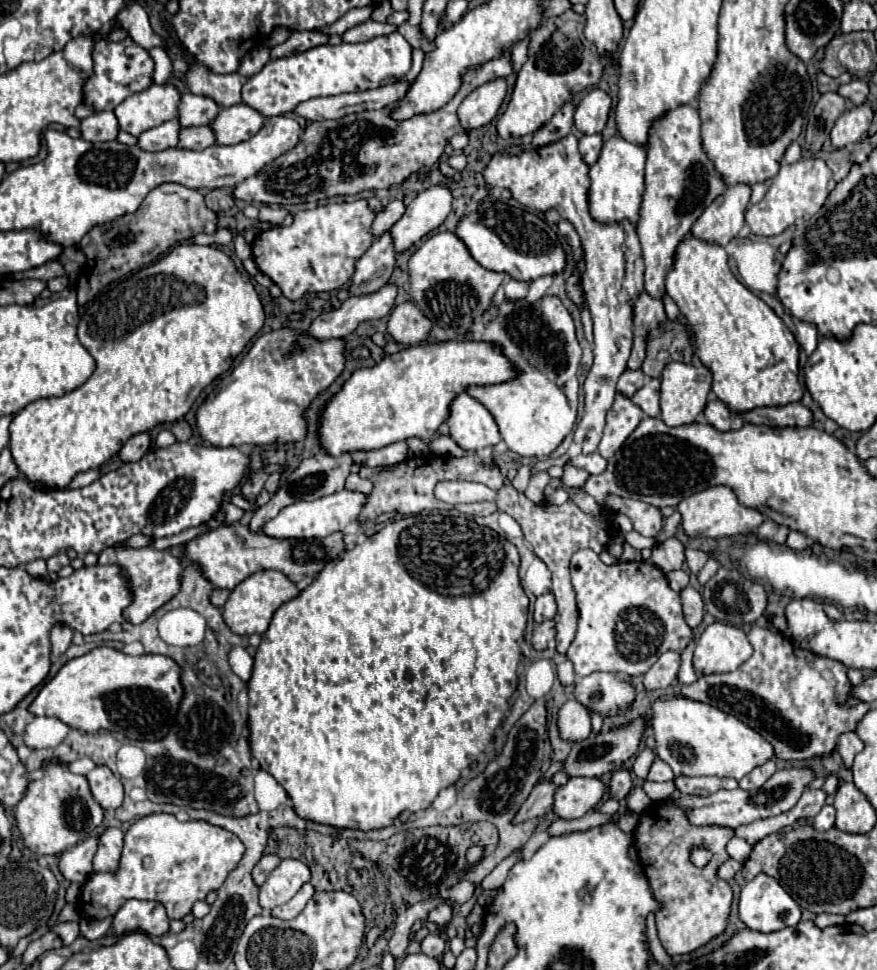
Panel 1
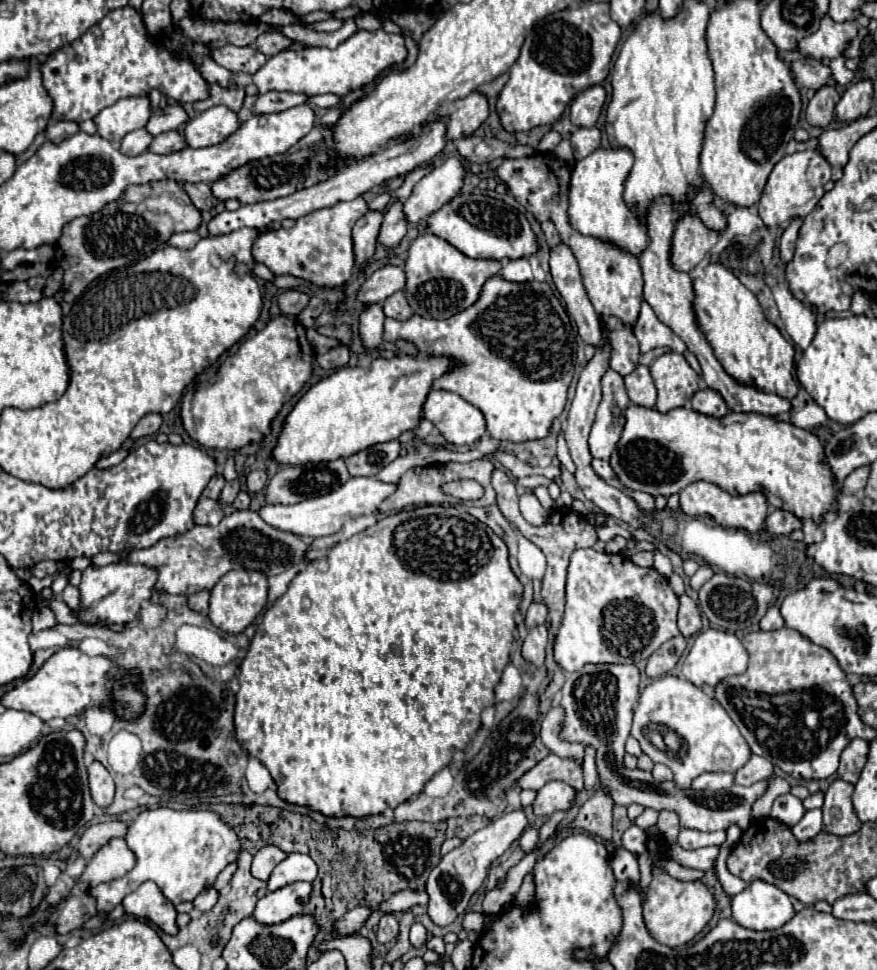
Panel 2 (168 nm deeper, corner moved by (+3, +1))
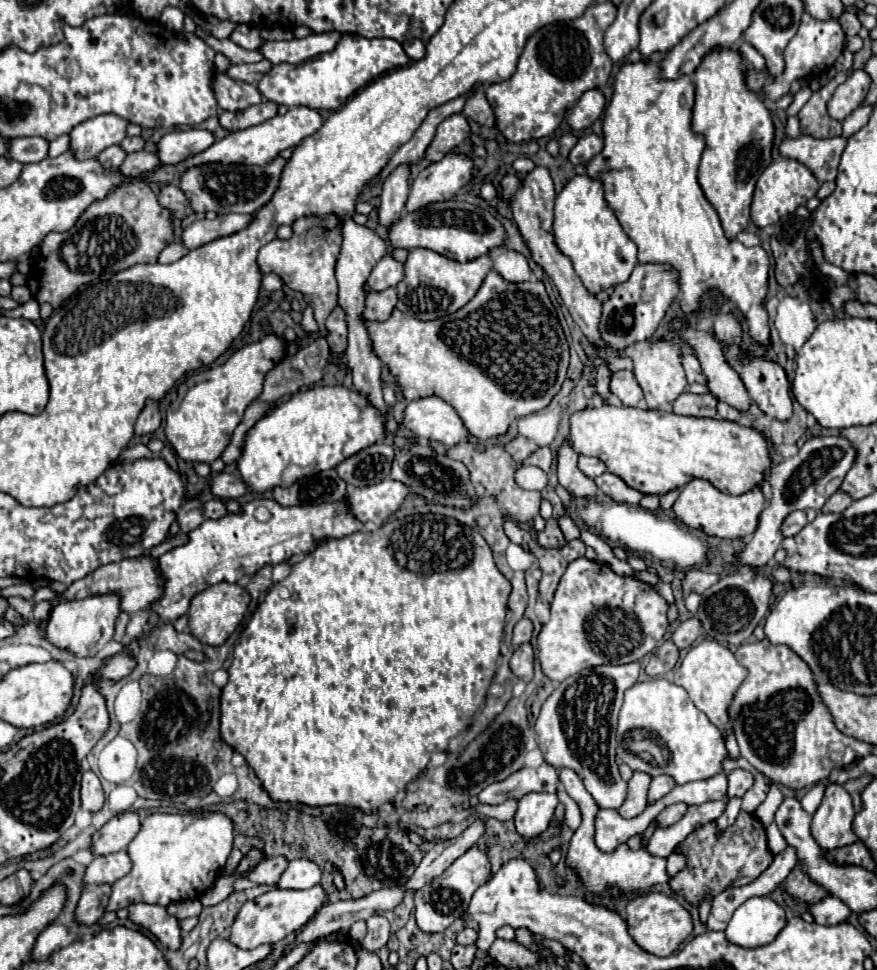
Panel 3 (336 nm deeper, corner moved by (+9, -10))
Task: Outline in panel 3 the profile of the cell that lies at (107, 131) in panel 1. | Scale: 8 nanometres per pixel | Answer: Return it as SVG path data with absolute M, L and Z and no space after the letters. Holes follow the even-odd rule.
M16 138L10 142L10 158L28 164L48 158L48 142L44 138Z

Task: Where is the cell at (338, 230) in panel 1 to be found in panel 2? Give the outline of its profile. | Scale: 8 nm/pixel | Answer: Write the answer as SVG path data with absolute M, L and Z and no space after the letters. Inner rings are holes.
M362 197L310 211L290 229L260 233L254 241L252 255L258 263L268 265L274 275L290 273L308 279L318 287L338 287L350 279L350 271L356 265L352 253L352 227L364 213L368 213L368 205Z

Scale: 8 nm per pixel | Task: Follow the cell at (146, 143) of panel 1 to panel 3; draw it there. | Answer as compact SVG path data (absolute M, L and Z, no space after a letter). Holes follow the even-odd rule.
M110 146L98 154L98 160L104 166L114 166L114 168L118 168L124 162L124 158L126 158L126 152L120 146Z

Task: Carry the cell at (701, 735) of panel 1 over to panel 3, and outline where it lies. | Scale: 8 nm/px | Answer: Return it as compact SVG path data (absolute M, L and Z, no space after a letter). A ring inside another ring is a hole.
M666 678L638 682L626 690L616 740L618 756L632 770L668 774L676 784L712 778L722 772L722 764L728 758L722 732L692 704L684 688L668 682Z

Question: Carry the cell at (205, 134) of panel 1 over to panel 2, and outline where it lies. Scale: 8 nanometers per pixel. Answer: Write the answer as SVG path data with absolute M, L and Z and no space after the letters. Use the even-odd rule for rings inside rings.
M166 131L166 133L160 133L152 139L148 151L158 153L158 155L168 155L168 153L180 151L182 147L186 147L182 133L180 131Z

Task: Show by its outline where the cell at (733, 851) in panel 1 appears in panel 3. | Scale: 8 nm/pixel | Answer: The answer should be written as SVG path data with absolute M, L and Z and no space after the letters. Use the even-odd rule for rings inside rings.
M560 768L560 780L564 784L564 790L568 792L568 796L580 806L582 810L582 824L580 828L574 832L570 848L568 848L568 864L572 868L578 870L580 878L584 880L584 886L592 892L606 892L608 886L622 890L622 892L644 892L646 888L654 886L654 884L662 884L662 882L670 882L670 874L666 870L666 858L660 856L652 856L648 850L638 848L632 850L626 844L618 846L614 852L600 852L594 844L594 816L598 812L596 802L592 800L592 796L586 792L580 776L576 776L576 772L572 772L570 768Z

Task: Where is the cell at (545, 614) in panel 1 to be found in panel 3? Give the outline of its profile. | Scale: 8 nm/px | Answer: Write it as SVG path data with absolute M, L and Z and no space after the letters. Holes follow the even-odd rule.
M522 618L522 620L520 620L516 626L514 626L512 644L514 644L514 646L520 646L520 644L528 642L528 640L530 640L530 636L532 636L532 630L534 630L532 622L530 622L528 618Z

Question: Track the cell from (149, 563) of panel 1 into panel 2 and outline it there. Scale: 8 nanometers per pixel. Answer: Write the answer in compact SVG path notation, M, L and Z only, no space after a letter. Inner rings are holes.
M110 563L100 569L88 567L82 571L80 583L80 609L72 611L74 617L84 625L122 625L134 619L134 613L140 609L140 603L152 597L154 581L158 573L146 565L132 565L132 563Z

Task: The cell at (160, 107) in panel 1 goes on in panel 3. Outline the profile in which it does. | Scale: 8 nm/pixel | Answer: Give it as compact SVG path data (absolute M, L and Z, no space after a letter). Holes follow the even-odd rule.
M102 114L90 118L72 128L70 148L74 150L78 160L98 156L104 148L112 144L120 144L120 140L126 138L126 128L128 128L128 120L116 114Z

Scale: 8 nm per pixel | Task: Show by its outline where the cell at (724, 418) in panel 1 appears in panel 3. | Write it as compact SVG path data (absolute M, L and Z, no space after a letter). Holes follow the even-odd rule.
M684 392L678 396L678 400L672 404L676 414L682 416L698 416L698 418L714 418L716 416L716 406L718 400L712 394L690 394Z

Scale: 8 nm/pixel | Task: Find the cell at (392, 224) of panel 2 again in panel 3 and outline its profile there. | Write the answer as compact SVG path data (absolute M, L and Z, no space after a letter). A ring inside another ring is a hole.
M406 164L398 166L382 184L382 204L378 210L380 224L388 228L392 220L398 220L404 214L404 204L408 198L408 176L410 168Z

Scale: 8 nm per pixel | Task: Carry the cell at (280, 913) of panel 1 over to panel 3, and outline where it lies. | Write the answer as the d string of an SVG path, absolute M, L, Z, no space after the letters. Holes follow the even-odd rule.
M312 886L308 890L270 890L254 900L248 900L238 912L232 930L230 942L240 948L258 948L260 944L276 944L288 934L300 930L324 904L324 890L320 886Z

